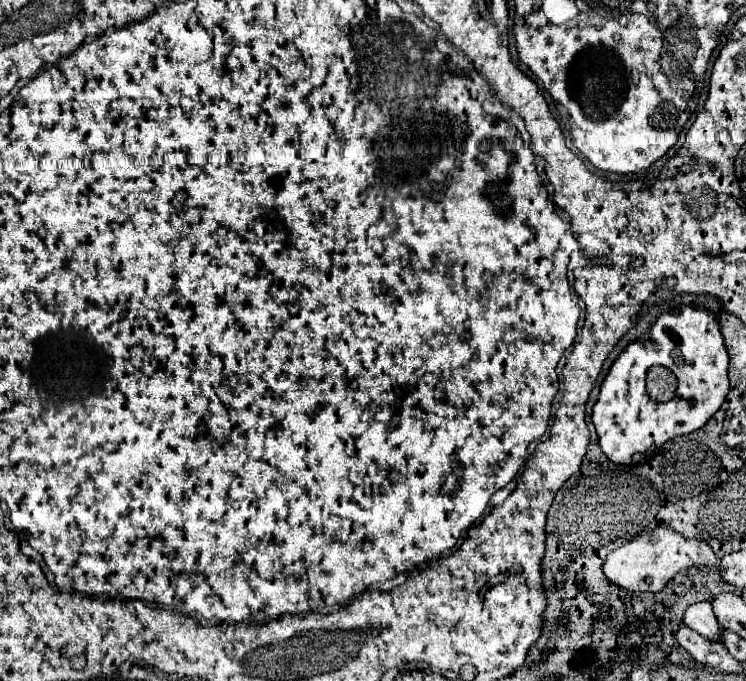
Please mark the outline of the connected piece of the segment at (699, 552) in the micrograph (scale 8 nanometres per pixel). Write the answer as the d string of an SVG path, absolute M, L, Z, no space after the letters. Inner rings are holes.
M658 526L652 532L638 536L636 540L616 548L604 560L604 574L610 582L626 588L626 590L640 590L640 592L660 592L680 570L688 570L698 562L716 562L714 550L696 538L684 538L680 532ZM644 570L644 574L642 574Z

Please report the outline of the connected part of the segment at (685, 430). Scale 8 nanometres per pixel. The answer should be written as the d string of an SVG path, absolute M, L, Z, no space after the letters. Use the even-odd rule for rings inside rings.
M682 304L678 308L672 308L660 314L652 322L648 332L650 332L650 340L646 344L630 342L628 348L616 358L616 362L612 364L610 372L606 374L602 382L598 402L594 404L592 422L598 432L600 448L606 454L606 458L616 464L632 464L632 454L636 452L650 458L654 454L654 448L660 448L670 438L684 436L684 434L690 434L702 428L718 412L718 408L722 406L728 394L728 374L726 372L728 372L730 356L724 346L724 338L720 334L720 324L716 322L716 314L712 314L710 310L700 310L698 306L692 306L692 304L688 306ZM654 364L668 366L678 378L678 390L670 402L656 402L646 392L644 376L646 376L646 370Z

